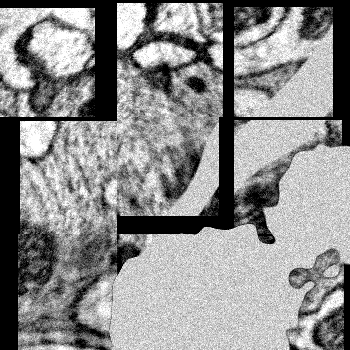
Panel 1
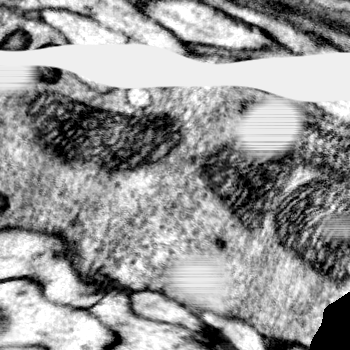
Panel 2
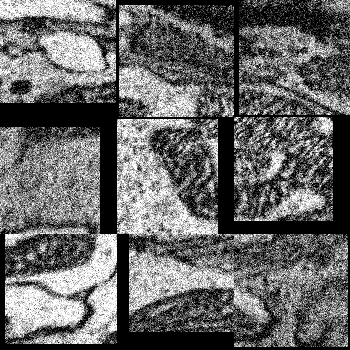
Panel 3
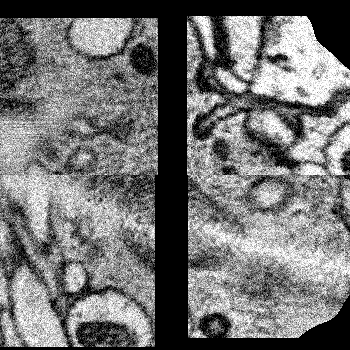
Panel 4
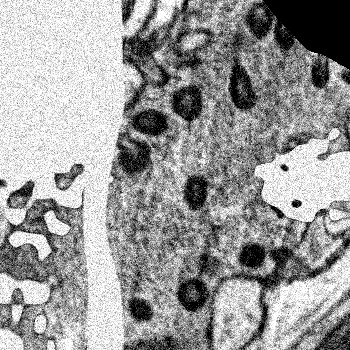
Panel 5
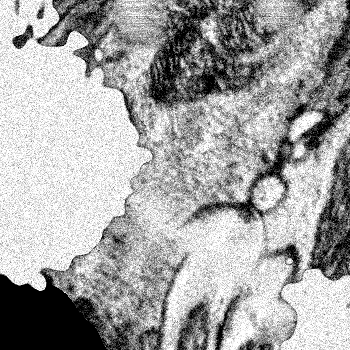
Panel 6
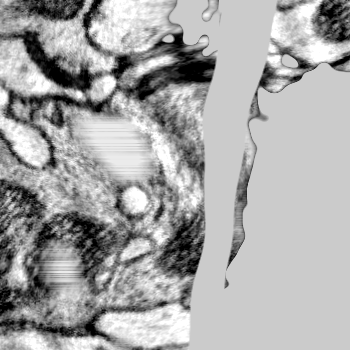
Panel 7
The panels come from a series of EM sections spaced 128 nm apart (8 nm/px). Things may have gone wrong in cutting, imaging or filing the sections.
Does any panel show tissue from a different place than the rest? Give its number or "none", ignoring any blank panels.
none

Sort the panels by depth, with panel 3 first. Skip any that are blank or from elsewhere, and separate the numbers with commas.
3, 6, 2, 7, 4, 1, 5

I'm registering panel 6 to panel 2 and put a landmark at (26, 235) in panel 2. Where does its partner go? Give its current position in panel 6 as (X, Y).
(187, 293)

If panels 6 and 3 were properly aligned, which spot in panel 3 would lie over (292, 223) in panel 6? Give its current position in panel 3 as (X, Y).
(138, 285)

